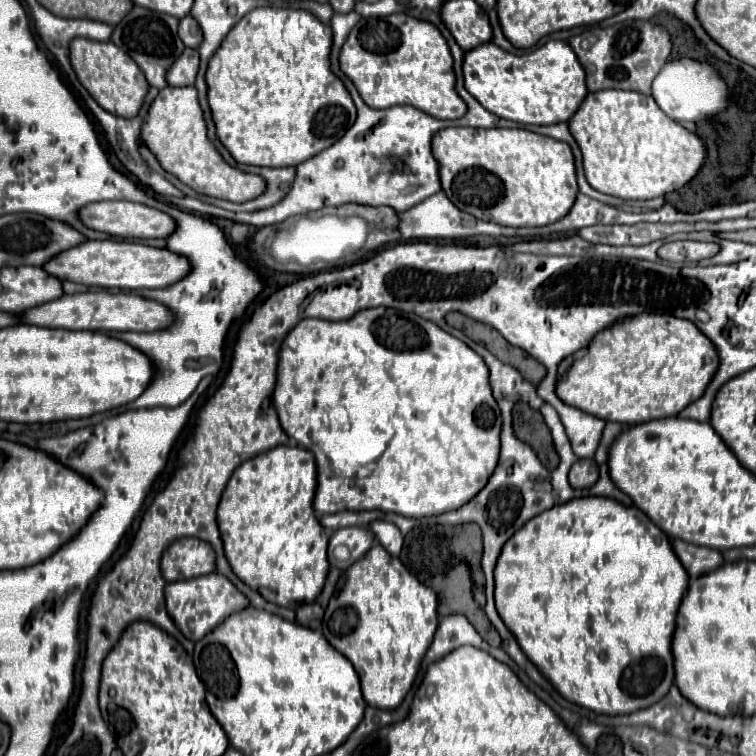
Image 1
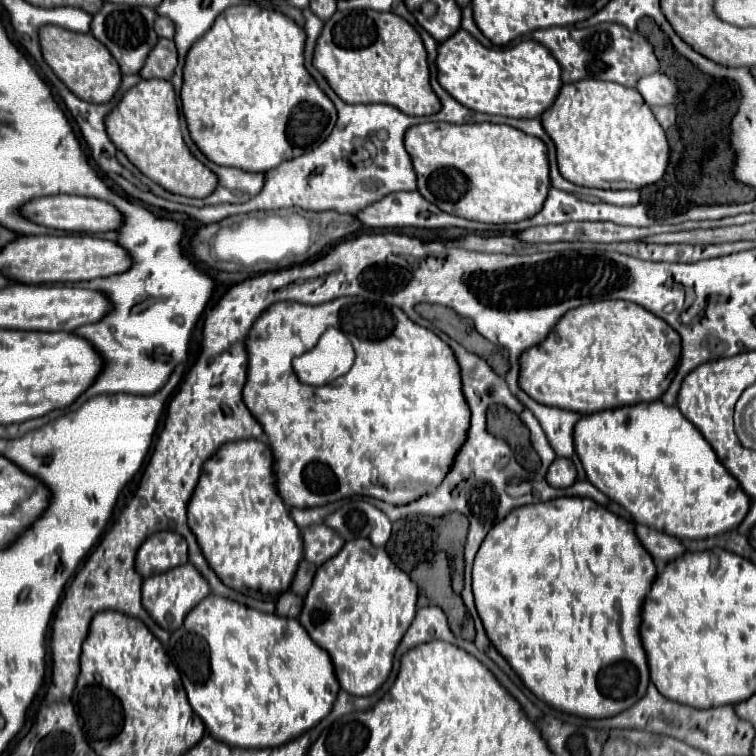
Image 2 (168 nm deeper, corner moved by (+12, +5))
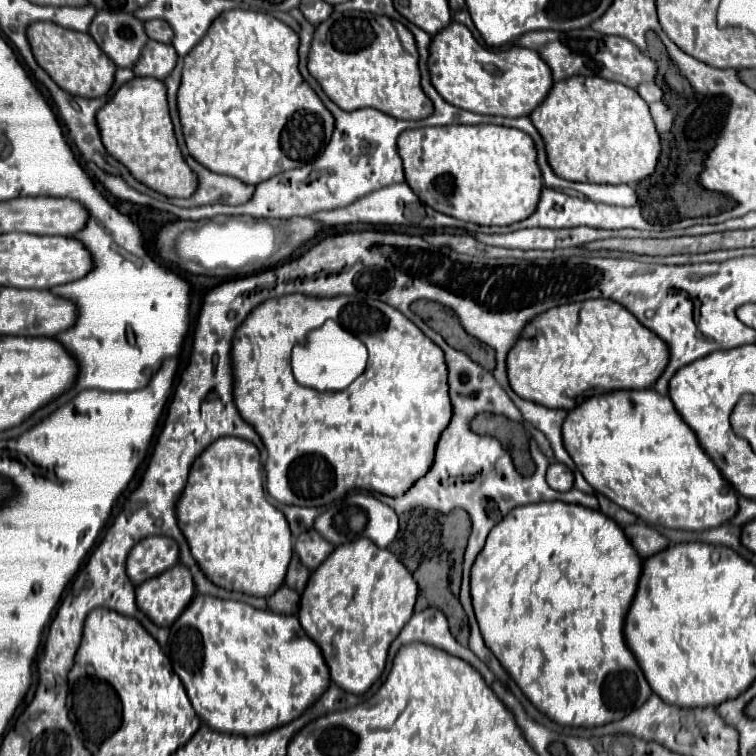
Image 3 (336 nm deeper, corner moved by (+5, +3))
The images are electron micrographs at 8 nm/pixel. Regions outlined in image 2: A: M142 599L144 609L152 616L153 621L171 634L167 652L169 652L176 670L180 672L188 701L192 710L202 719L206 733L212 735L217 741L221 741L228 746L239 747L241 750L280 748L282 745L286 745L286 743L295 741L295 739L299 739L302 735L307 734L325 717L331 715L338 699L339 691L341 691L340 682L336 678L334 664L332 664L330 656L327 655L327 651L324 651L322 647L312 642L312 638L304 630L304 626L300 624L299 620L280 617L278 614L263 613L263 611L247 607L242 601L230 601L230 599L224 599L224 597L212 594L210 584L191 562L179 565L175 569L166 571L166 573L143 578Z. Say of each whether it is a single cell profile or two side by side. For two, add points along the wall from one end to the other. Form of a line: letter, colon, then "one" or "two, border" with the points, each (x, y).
A: two, border (211, 594), (206, 596), (186, 615), (180, 628), (170, 633)

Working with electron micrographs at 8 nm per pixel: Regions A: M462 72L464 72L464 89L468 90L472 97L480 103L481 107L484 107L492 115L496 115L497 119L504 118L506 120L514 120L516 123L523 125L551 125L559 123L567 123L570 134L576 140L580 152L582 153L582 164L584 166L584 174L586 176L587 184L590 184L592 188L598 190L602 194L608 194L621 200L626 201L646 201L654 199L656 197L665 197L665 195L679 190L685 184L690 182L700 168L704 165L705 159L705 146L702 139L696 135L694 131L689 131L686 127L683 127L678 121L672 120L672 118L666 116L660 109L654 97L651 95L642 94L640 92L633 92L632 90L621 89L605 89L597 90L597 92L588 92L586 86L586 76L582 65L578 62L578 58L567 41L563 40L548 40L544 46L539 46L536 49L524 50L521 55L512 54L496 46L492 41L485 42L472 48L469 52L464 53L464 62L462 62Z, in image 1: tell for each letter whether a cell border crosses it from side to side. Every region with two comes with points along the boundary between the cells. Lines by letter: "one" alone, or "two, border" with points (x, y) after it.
A: two, border (588, 92), (567, 120), (567, 123)

